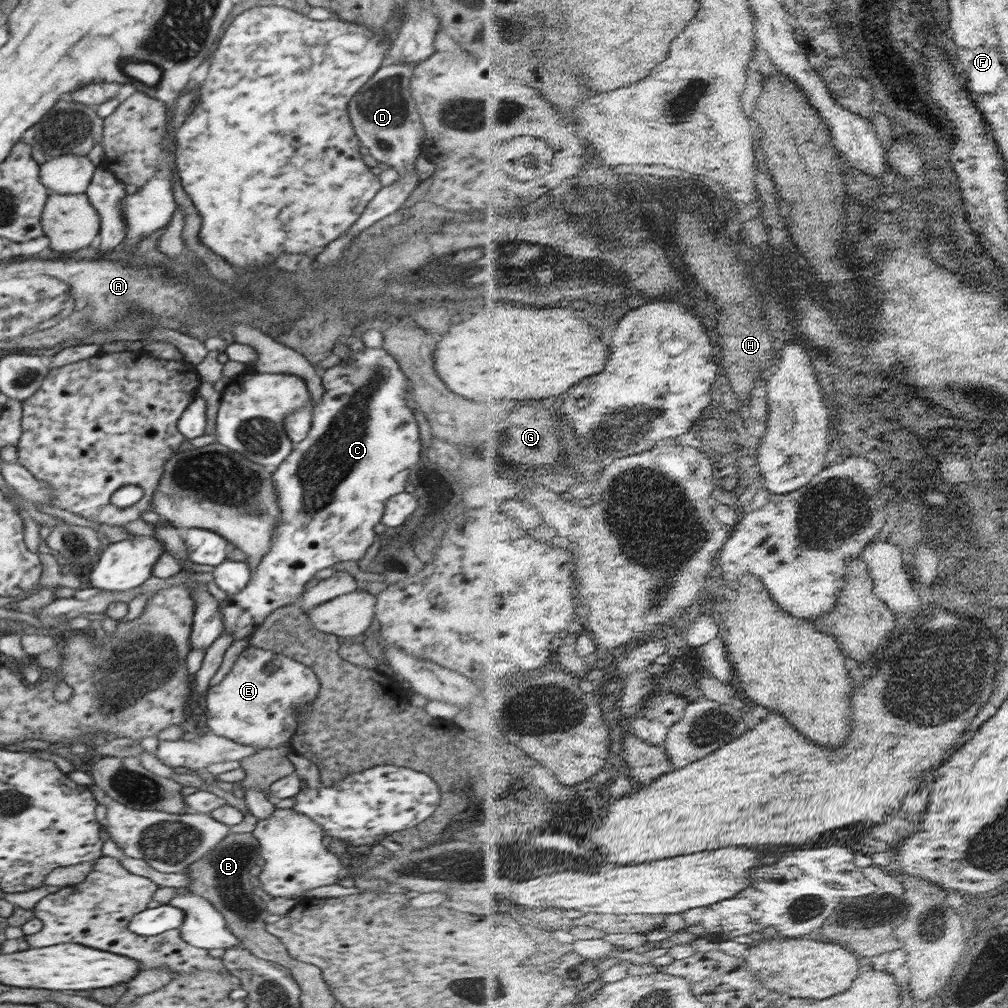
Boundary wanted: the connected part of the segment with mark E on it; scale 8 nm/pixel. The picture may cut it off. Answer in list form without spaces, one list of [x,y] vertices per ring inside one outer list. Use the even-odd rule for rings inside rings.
[[[250,637],[246,638],[249,640],[249,645],[240,653],[237,658],[237,661],[234,663],[231,671],[228,675],[215,687],[210,687],[206,693],[206,714],[207,714],[207,721],[206,726],[210,728],[211,732],[214,733],[216,736],[223,736],[224,738],[233,740],[234,742],[240,744],[247,744],[248,746],[255,746],[262,750],[264,748],[278,748],[285,744],[285,742],[289,742],[297,729],[297,708],[300,706],[310,706],[311,702],[314,702],[314,698],[319,693],[320,684],[319,680],[316,676],[316,673],[304,663],[298,662],[294,660],[292,657],[285,657],[281,655],[276,655],[272,652],[272,650],[264,650],[261,648],[256,648],[250,645]]]

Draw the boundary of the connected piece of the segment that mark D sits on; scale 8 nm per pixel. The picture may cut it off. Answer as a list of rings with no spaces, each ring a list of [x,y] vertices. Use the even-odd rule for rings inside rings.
[[[396,63],[389,66],[381,66],[377,73],[360,88],[350,99],[348,105],[349,117],[353,129],[361,142],[361,146],[368,148],[370,156],[373,156],[379,163],[384,162],[394,169],[399,177],[391,185],[381,187],[374,196],[373,201],[367,204],[360,218],[351,225],[344,235],[331,241],[325,247],[324,252],[318,254],[318,260],[322,264],[328,262],[342,263],[342,252],[348,248],[348,242],[362,230],[370,228],[385,216],[398,211],[404,202],[414,193],[414,189],[420,184],[414,163],[416,158],[422,155],[424,138],[424,125],[416,110],[414,99],[408,91],[410,78],[413,73],[414,64]]]

